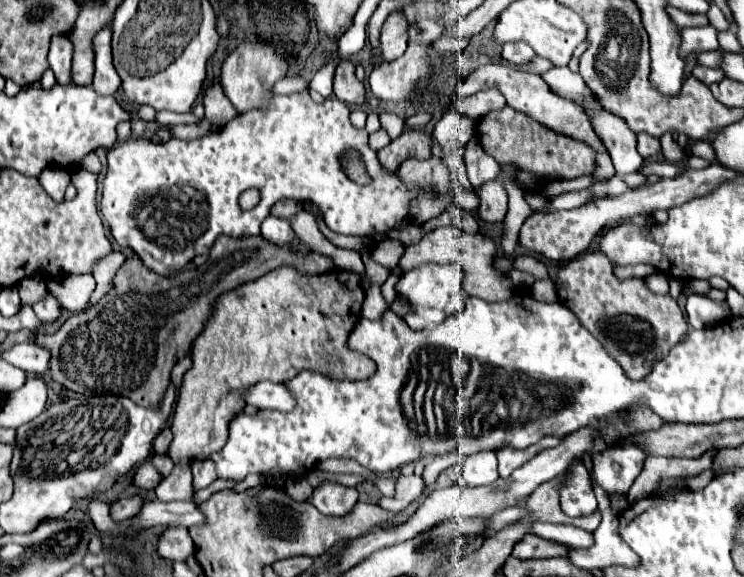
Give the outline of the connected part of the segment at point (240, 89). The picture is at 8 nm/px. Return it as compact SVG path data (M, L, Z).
M242 43L222 65L222 87L238 113L264 107L270 99L270 87L288 73L288 61L280 57L268 43Z

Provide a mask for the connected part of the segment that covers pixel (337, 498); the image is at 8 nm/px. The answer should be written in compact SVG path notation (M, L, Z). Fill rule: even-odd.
M336 483L320 485L312 495L312 505L320 513L332 515L332 517L348 515L354 509L356 501L358 501L358 491L354 487L346 489L346 487L336 485ZM346 491L348 491L348 495L346 495Z

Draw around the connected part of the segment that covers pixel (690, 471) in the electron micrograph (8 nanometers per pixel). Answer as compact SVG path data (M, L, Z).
M716 451L704 453L698 459L678 459L678 457L648 457L642 473L638 475L638 481L634 481L628 501L634 505L634 501L640 501L642 497L648 497L650 493L656 491L656 487L664 479L674 479L674 477L692 477L698 475L706 469L710 469L712 459Z

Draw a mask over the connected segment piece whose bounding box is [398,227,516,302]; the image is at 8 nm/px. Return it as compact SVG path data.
M438 227L430 233L426 233L416 245L408 245L404 249L404 255L400 259L400 269L406 273L418 265L426 265L426 263L460 263L466 271L466 279L464 279L464 289L468 295L480 297L488 302L501 302L509 300L515 289L507 275L499 273L494 269L494 257L496 255L496 245L493 240L484 237L484 235L470 235L464 233L456 227Z

